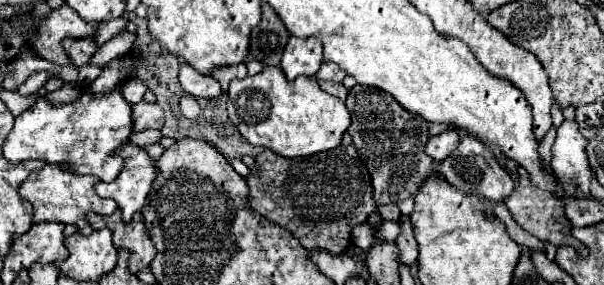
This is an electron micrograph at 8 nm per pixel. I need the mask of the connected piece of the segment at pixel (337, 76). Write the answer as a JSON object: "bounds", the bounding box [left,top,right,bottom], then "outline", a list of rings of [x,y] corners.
{"bounds":[317,63,345,81],"outline":[[[321,63],[321,69],[317,71],[317,79],[329,79],[329,81],[343,81],[345,79],[345,71],[339,69],[335,63]]]}

